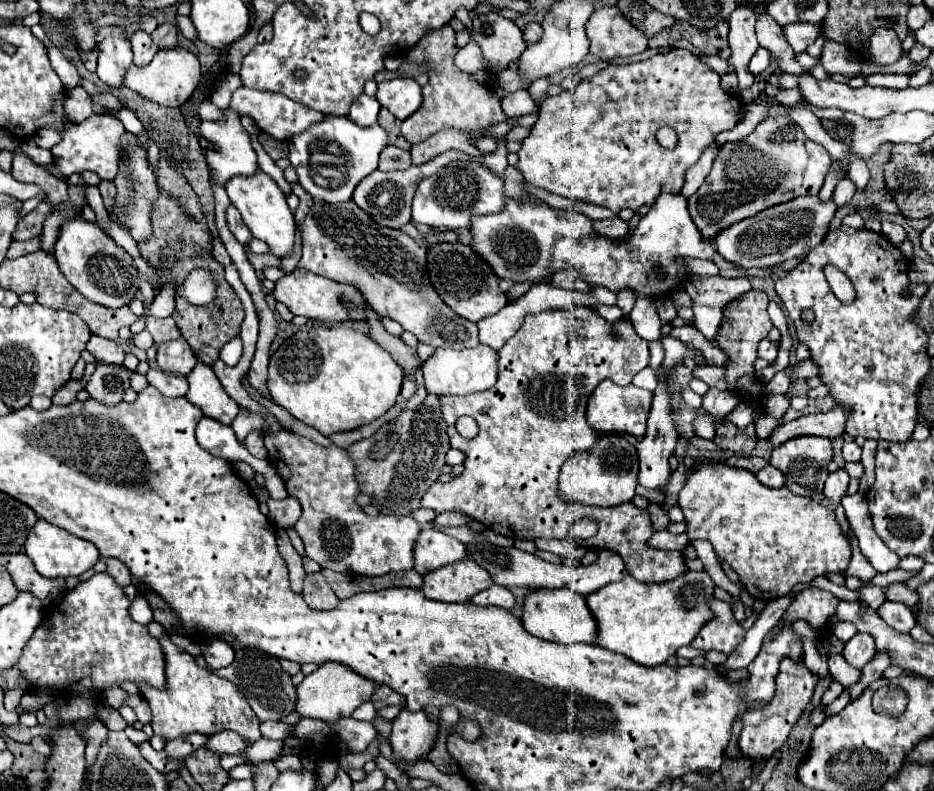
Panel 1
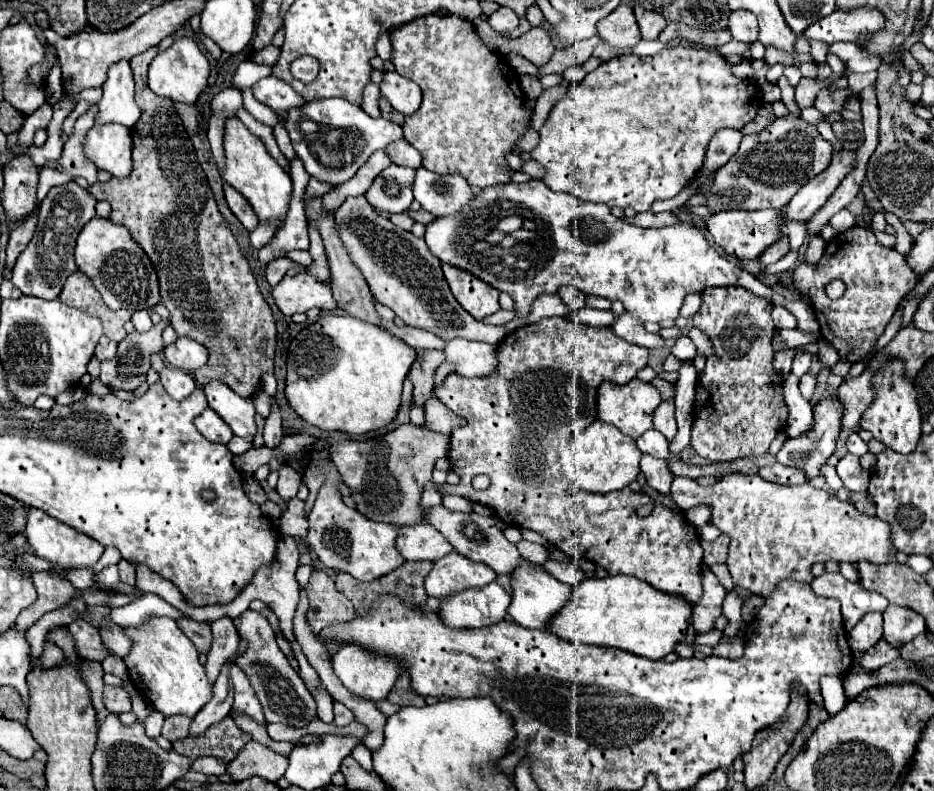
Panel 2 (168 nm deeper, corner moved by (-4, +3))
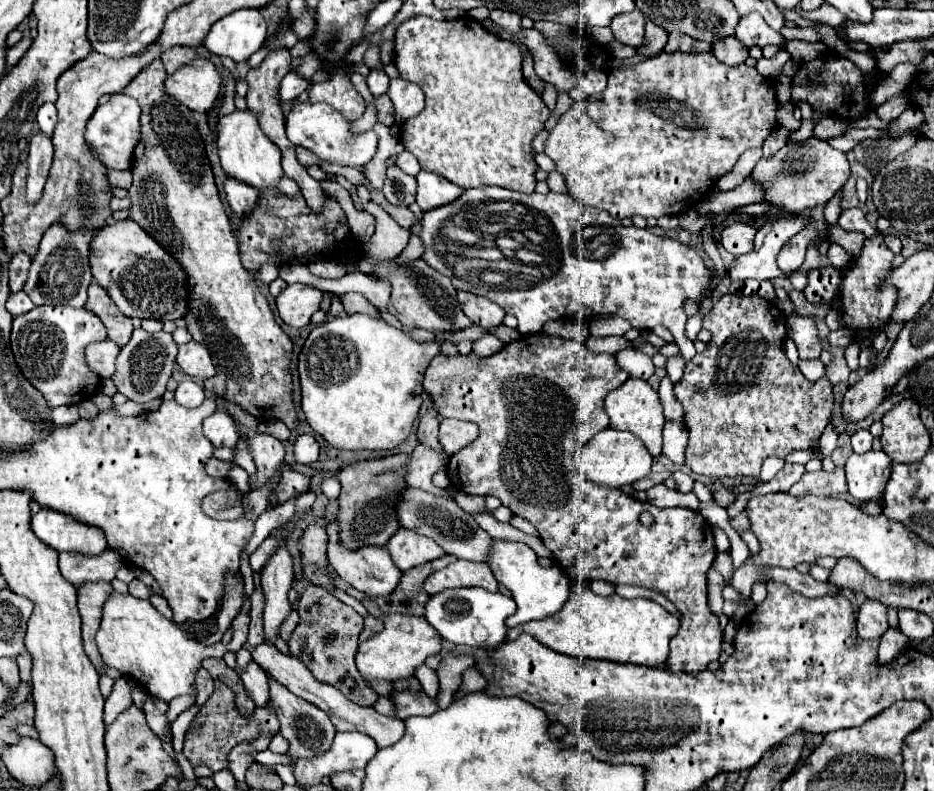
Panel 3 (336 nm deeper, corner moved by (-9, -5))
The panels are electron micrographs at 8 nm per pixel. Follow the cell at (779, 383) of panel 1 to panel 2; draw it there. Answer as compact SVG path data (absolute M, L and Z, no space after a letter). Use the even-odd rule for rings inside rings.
M800 352L796 358L794 358L794 362L792 362L792 374L794 376L804 376L806 372L808 372L808 368L810 368L810 362L812 362L812 354L808 354L808 352Z

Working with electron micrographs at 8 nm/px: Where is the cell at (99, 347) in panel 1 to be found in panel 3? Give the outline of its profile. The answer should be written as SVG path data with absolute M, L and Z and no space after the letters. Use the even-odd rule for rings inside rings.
M111 340L93 342L85 348L85 360L91 372L99 378L111 378L115 372L115 358L119 354L119 346Z

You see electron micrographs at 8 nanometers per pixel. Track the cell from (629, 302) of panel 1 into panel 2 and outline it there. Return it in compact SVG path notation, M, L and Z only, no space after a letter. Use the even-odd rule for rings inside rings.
M622 314L622 316L618 316L616 322L612 324L612 330L614 330L620 338L624 338L624 340L628 340L628 342L632 342L632 344L644 346L644 348L648 348L648 350L660 350L660 348L664 348L664 338L658 336L658 334L650 334L650 332L644 328L644 324L642 324L638 318L634 318L632 314Z

